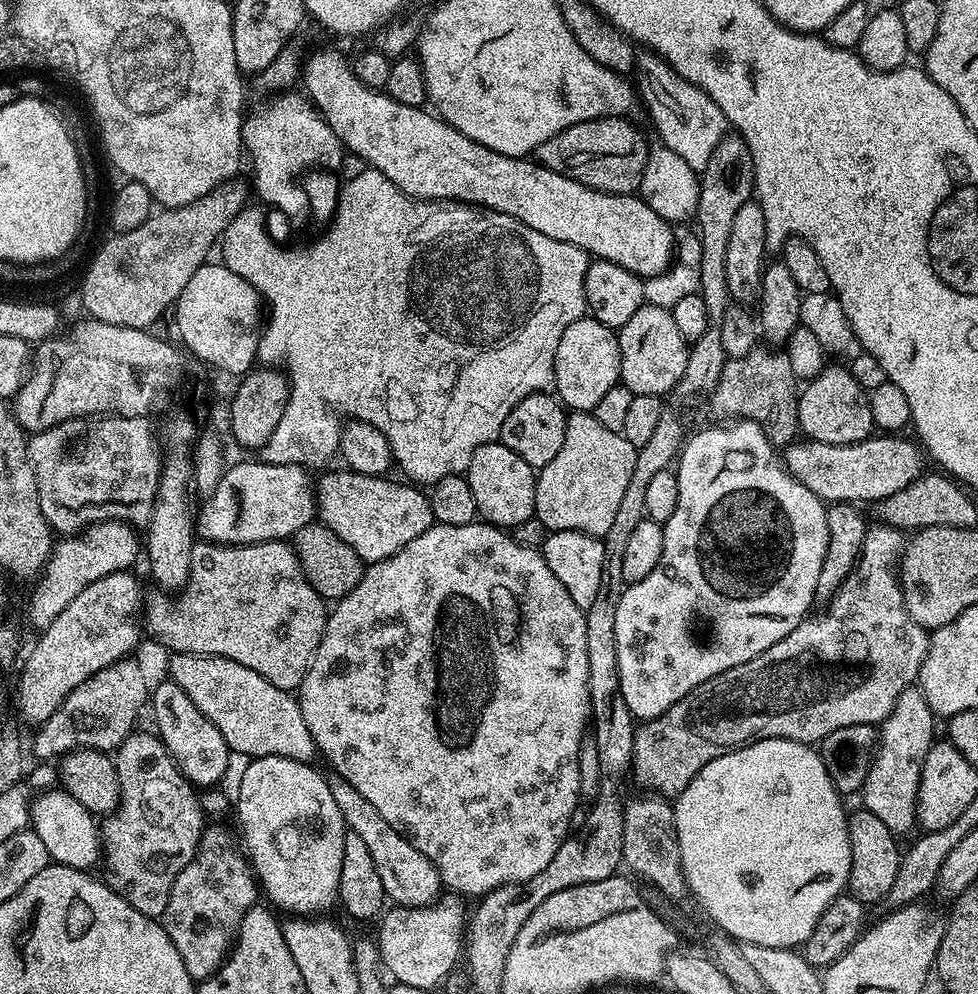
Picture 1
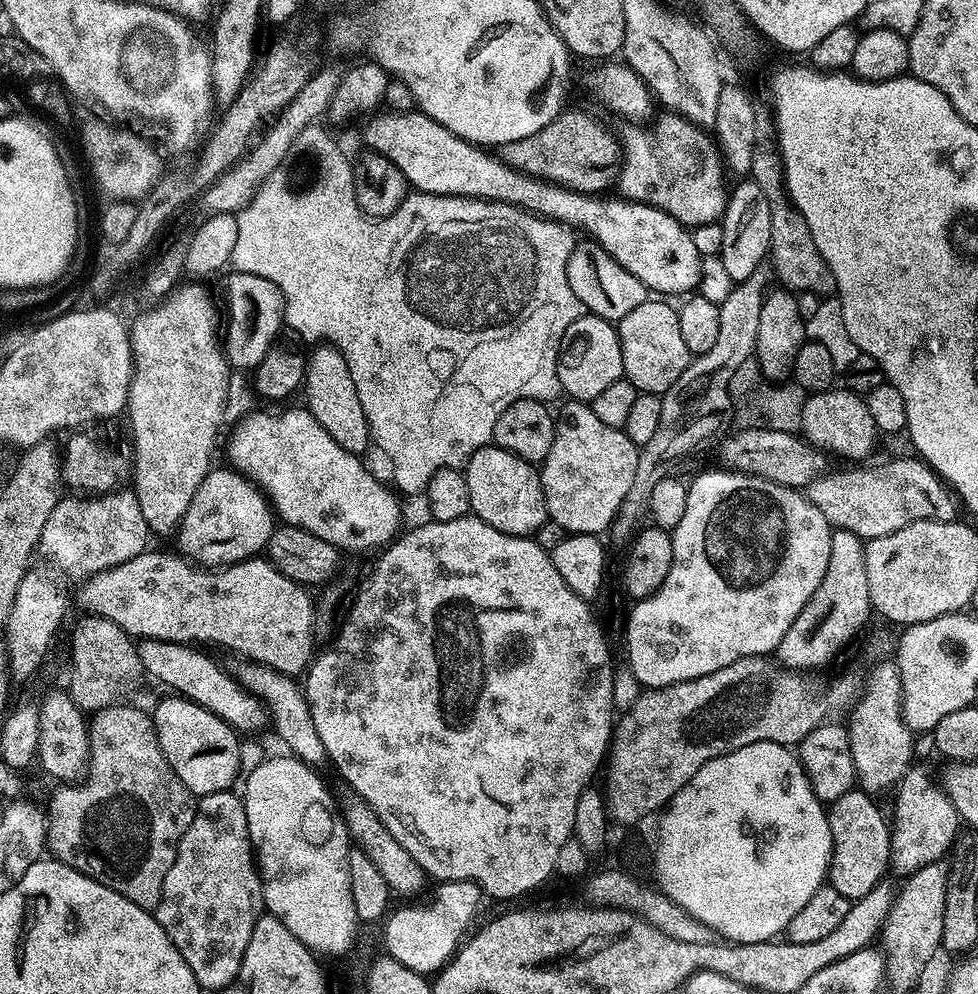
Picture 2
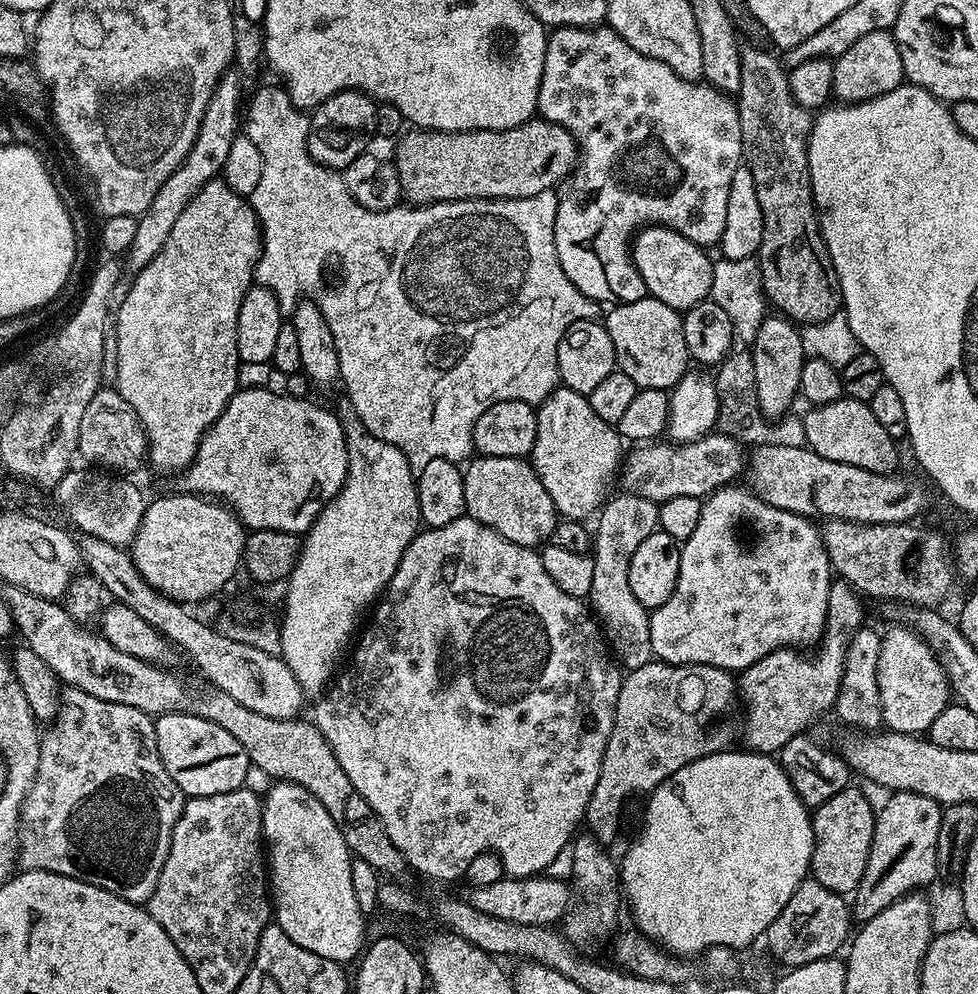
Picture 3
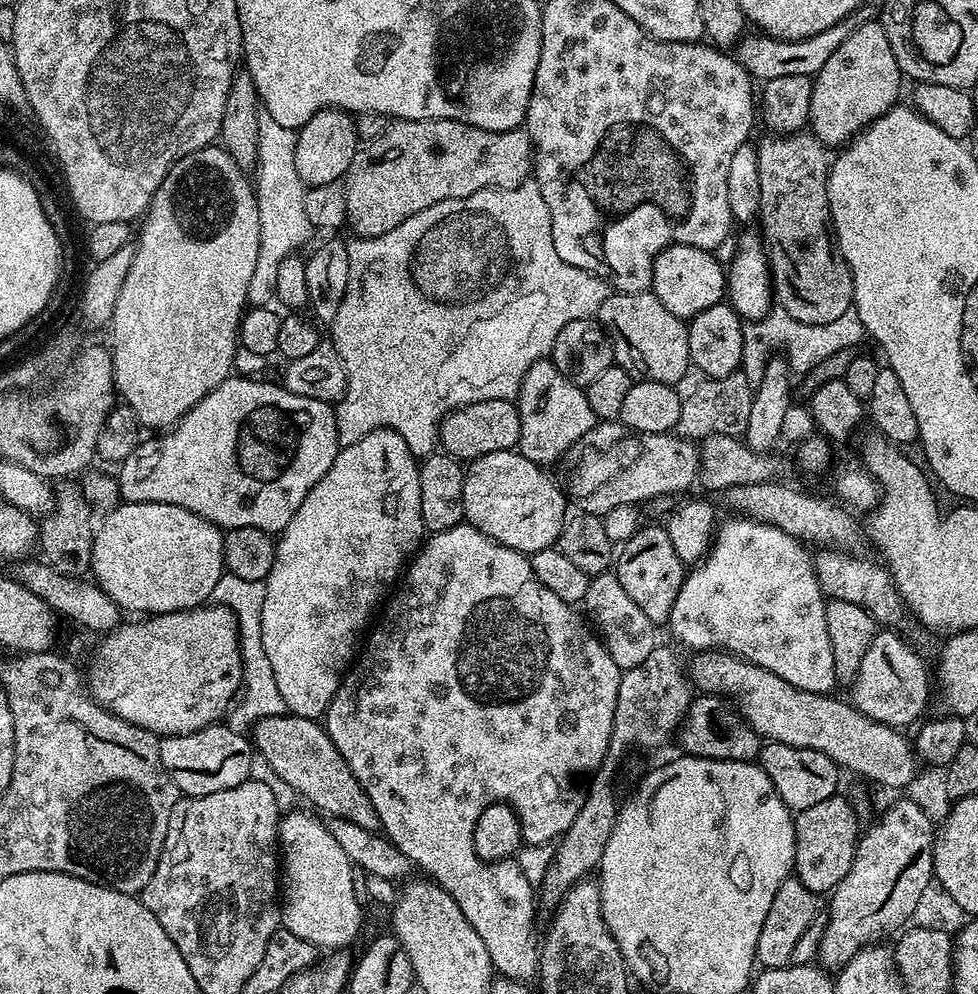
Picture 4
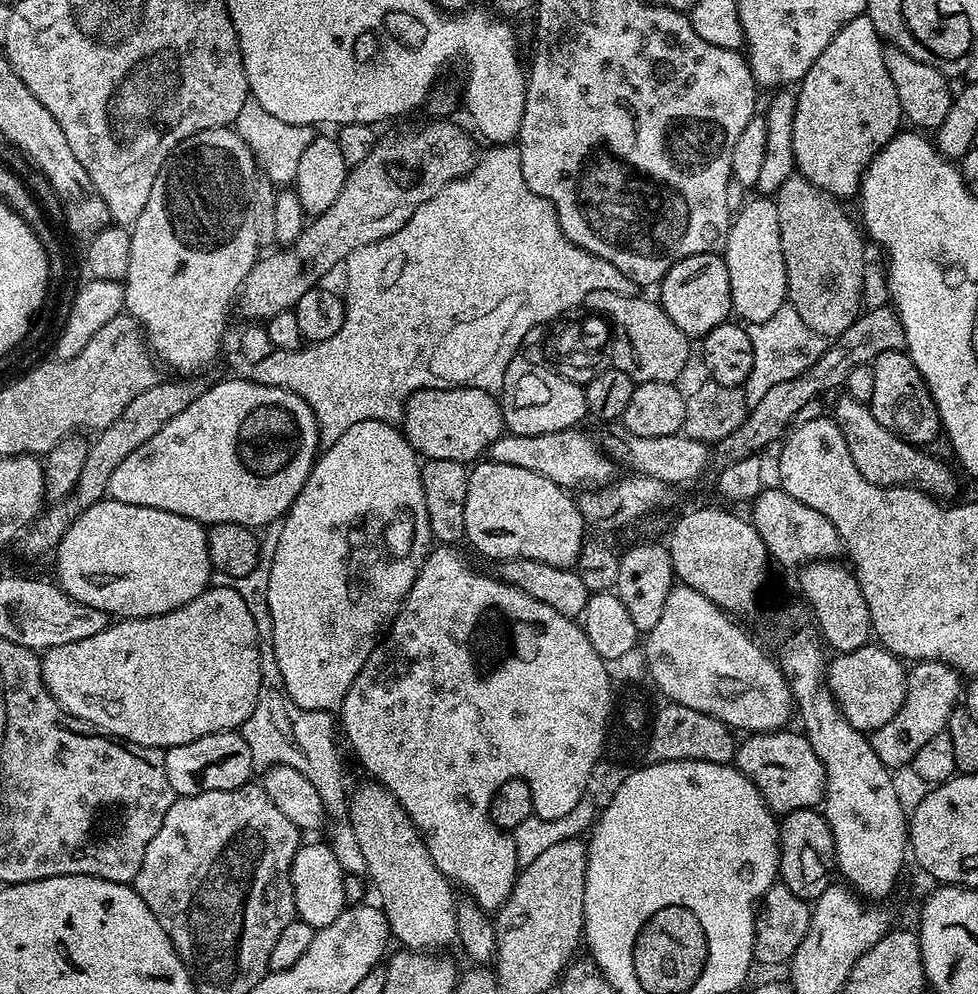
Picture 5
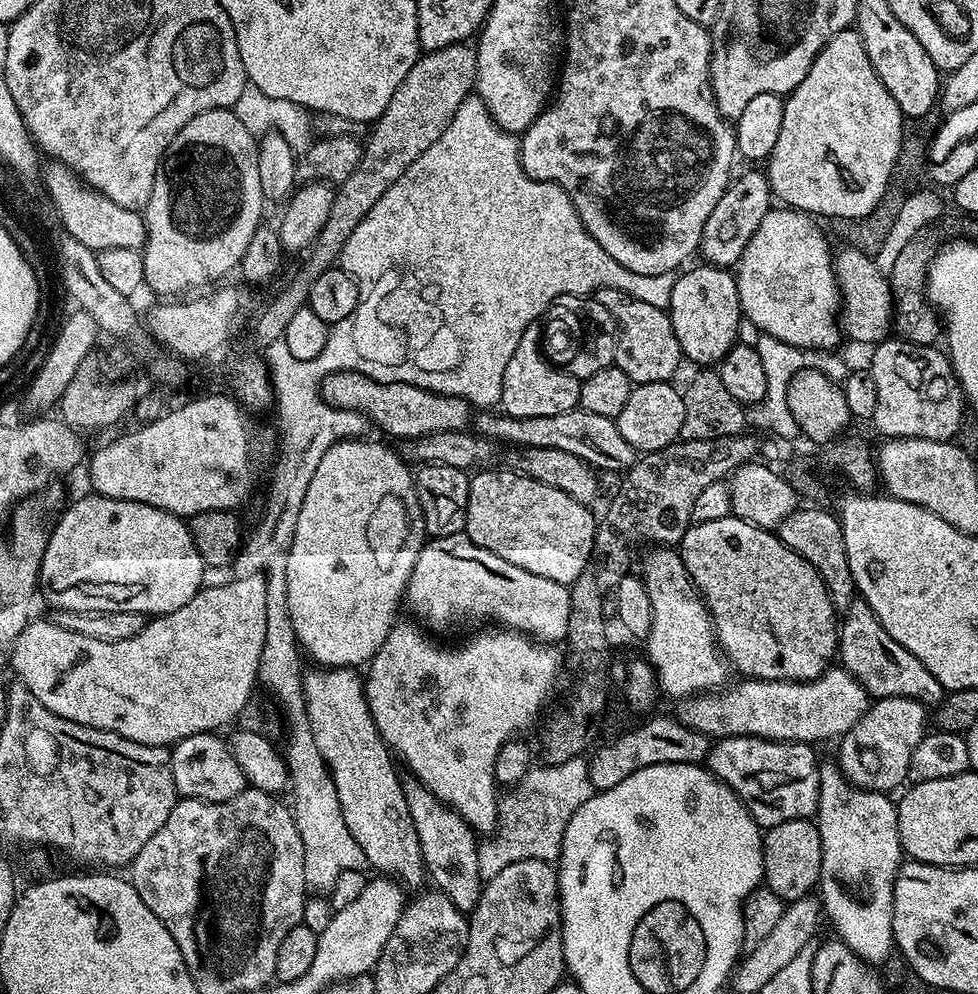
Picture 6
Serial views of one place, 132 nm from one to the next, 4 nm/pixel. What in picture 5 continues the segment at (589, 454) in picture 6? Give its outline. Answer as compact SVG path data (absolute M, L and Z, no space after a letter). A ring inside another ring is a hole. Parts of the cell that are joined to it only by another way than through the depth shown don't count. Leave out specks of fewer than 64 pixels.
M612 422L607 425L602 439L602 447L611 458L613 465L620 464L624 470L631 470L633 473L658 478L670 486L684 484L687 480L696 480L704 472L708 460L710 464L709 445L702 443L683 434L675 436L663 436L662 438L642 438L630 430L626 430L623 422Z

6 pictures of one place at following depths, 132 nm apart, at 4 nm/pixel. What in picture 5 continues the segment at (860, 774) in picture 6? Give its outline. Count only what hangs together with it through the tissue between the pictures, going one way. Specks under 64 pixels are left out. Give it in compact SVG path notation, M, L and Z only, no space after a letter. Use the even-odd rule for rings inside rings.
M937 660L913 663L906 672L904 701L898 714L894 714L886 726L878 726L870 733L874 754L878 754L885 768L897 770L903 764L904 767L911 765L914 754L922 750L924 743L930 742L934 734L947 729L950 714L957 708L961 696L962 676L955 668Z

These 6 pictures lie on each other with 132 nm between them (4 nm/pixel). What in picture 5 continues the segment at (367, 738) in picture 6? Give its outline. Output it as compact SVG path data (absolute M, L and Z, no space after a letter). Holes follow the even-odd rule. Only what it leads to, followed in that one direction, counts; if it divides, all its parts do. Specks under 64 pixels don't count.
M367 782L356 793L352 792L347 801L348 821L350 831L358 840L359 849L366 858L368 867L367 879L371 887L380 891L379 907L383 909L388 920L388 930L393 937L401 940L405 949L422 952L425 950L444 950L448 943L455 941L456 937L456 906L457 897L452 897L453 885L441 875L438 866L428 853L424 845L424 838L414 826L414 822L406 814L406 810L394 798L390 789L379 782Z

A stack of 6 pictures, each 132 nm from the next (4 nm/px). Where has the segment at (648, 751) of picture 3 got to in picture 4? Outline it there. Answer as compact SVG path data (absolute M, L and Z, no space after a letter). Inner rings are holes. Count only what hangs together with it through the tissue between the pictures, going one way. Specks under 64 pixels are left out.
M663 646L654 647L638 666L621 671L608 753L604 755L603 764L596 769L587 785L578 818L574 818L570 830L566 830L555 845L552 865L542 885L546 899L559 901L577 880L583 880L599 869L618 811L618 799L616 800L616 792L612 789L616 763L631 748L660 748L671 736L673 739L677 735L694 699L694 688L685 672L685 665L683 668L679 658Z

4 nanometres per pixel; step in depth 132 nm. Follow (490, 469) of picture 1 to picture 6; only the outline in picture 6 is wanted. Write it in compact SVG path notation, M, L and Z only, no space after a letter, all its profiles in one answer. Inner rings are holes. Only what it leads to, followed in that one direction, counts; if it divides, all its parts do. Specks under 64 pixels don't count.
M480 470L469 479L470 498L464 532L478 546L559 584L569 586L582 574L592 556L597 517L589 505L570 498L554 486L546 486L518 472Z

